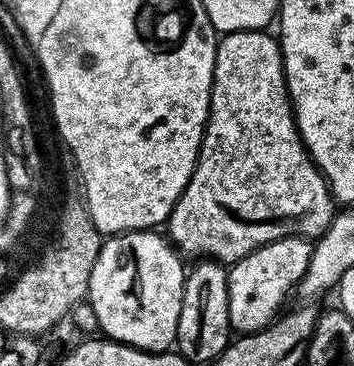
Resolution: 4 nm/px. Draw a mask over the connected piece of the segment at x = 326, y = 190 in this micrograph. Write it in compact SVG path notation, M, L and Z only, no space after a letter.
M241 29L225 34L218 42L210 113L198 162L168 222L169 240L187 258L233 263L282 237L317 239L330 228L334 218L334 195L326 177L310 158L294 118L294 107L286 90L282 46L268 34L260 29Z

